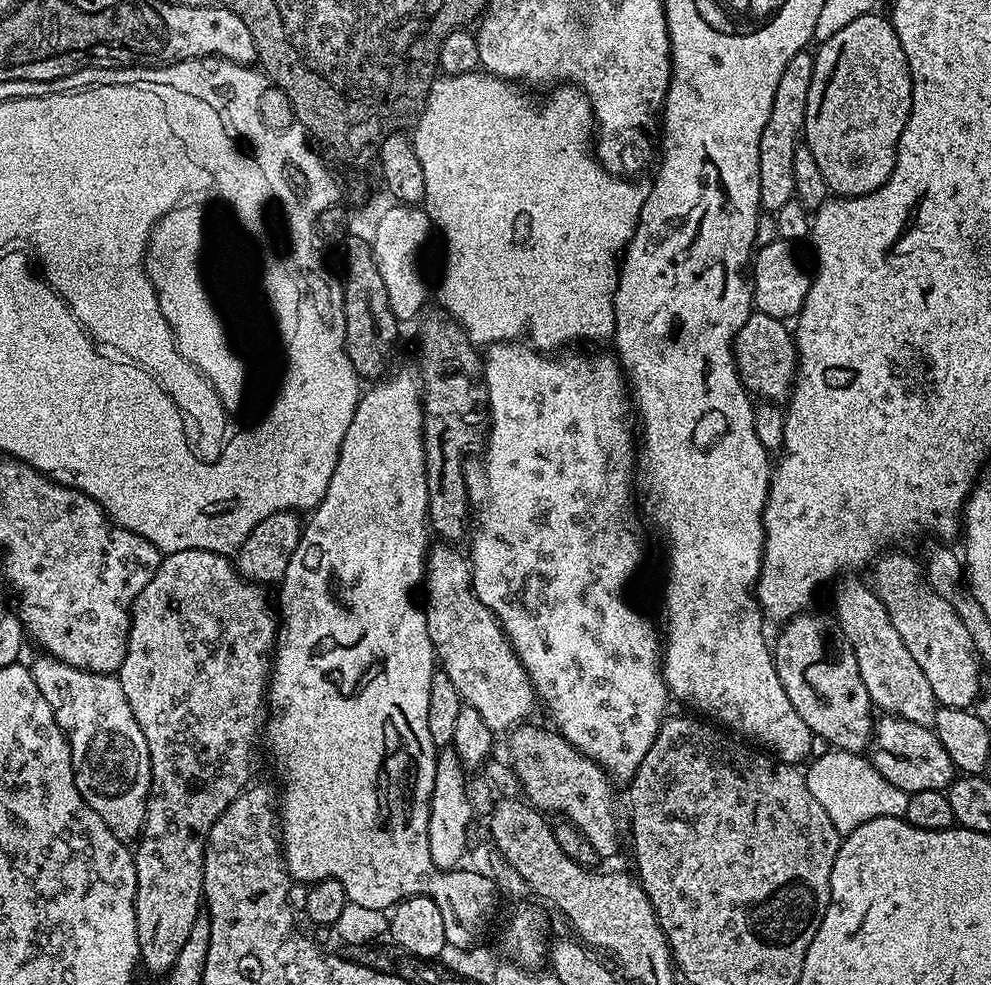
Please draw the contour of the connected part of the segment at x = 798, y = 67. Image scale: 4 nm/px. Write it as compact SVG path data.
M805 50L794 54L782 70L778 90L774 90L774 106L770 106L770 119L762 130L762 142L758 150L758 194L765 213L775 214L795 197L794 150L801 143L806 118L806 98L810 98L810 78L814 74L814 56Z

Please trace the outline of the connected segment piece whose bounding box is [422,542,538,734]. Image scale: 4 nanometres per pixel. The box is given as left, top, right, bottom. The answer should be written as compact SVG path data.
M436 542L429 547L426 571L422 581L422 607L426 618L426 630L430 634L432 647L436 649L436 658L439 667L454 682L461 701L467 707L478 710L482 714L482 722L490 726L494 734L507 733L509 730L525 723L532 712L532 707L537 707L538 700L532 691L532 681L528 678L528 672L522 666L516 651L512 649L512 643L506 638L506 634L500 629L496 621L496 615L478 598L472 589L472 570L463 551L458 552L451 543Z

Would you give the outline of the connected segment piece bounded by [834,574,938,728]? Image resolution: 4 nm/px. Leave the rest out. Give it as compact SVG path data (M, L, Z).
M848 574L835 581L834 620L844 637L852 644L854 658L858 658L858 674L862 674L862 682L872 703L881 713L900 716L906 722L927 728L934 722L938 707L934 690L930 690L926 674L922 674L918 662L914 662L910 650L906 650L906 642L898 638L898 630L894 630L894 622L890 622L886 606L882 606L875 591L869 585L867 588L856 576L859 575Z

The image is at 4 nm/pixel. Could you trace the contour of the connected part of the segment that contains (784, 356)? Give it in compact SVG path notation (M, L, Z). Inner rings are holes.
M753 311L746 318L742 330L738 330L734 351L736 373L753 397L764 402L780 402L791 393L796 379L798 357L793 329L785 321Z

